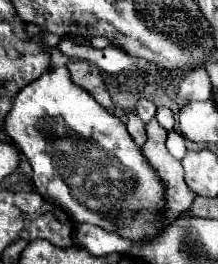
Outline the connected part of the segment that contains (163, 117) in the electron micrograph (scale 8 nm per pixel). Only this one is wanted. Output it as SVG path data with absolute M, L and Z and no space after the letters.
M165 107L157 108L157 113L155 118L158 120L161 126L163 126L167 131L171 131L174 128L175 120L171 110Z

